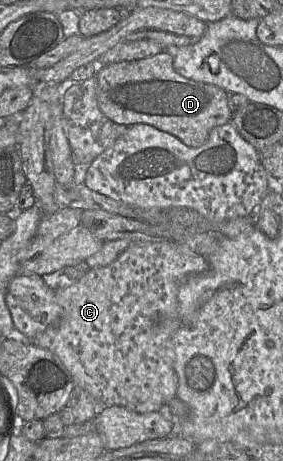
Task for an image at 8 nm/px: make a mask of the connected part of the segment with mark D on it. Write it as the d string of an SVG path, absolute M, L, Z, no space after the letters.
M165 50L152 57L101 66L95 76L99 108L110 120L125 126L149 124L176 136L192 148L205 144L210 131L228 123L233 115L228 92L177 73L173 57Z

